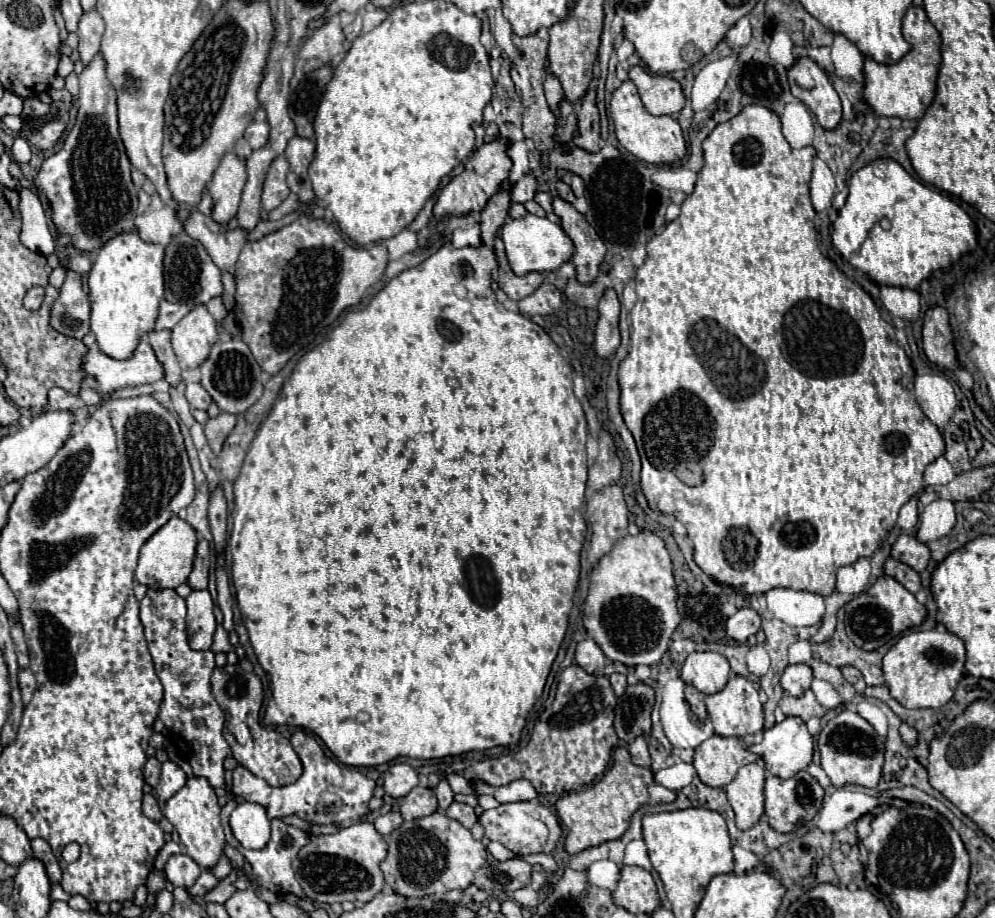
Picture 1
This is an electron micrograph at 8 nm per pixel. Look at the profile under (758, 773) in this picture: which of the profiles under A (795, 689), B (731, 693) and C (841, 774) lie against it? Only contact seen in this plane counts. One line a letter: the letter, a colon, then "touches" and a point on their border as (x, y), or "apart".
A: apart
B: apart
C: apart

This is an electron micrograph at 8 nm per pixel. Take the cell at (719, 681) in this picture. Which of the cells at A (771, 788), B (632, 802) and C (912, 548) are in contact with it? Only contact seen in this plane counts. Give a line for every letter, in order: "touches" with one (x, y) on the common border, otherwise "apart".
A: apart
B: apart
C: apart

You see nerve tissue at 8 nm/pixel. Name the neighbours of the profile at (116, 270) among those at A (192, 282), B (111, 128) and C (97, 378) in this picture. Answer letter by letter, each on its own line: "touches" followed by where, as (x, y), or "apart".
A: touches (163, 272)
B: touches (112, 239)
C: touches (117, 358)

